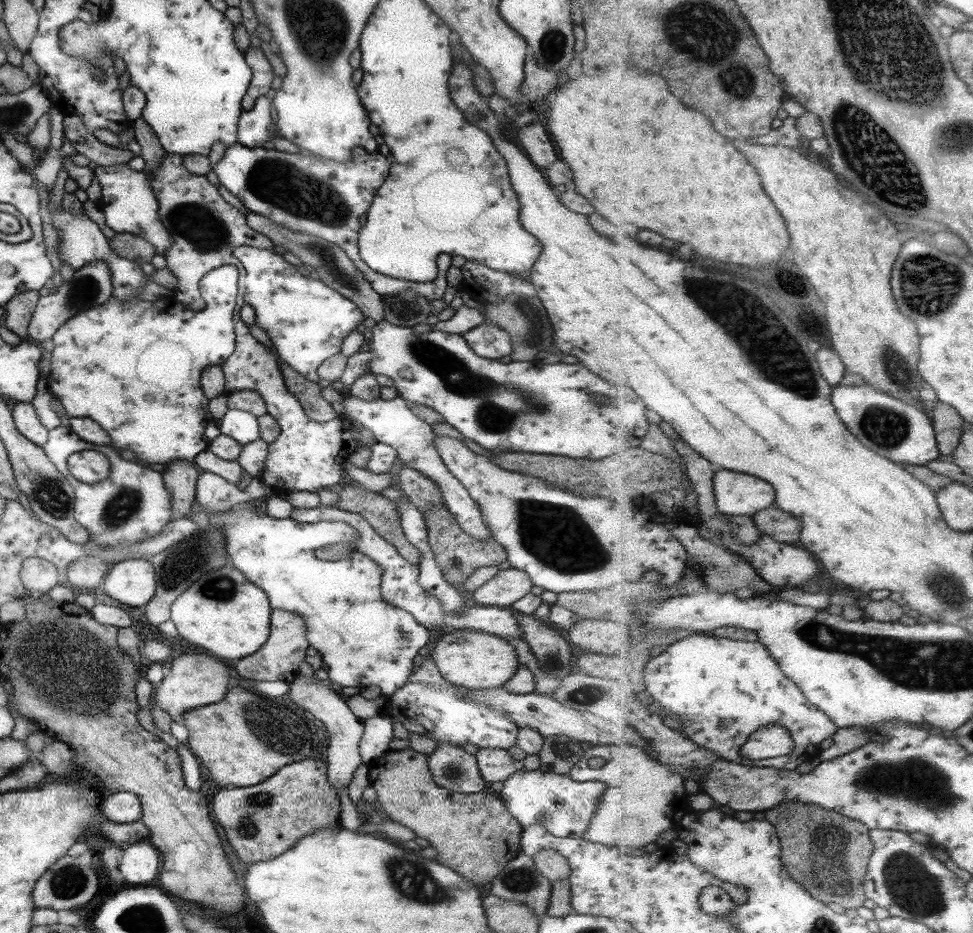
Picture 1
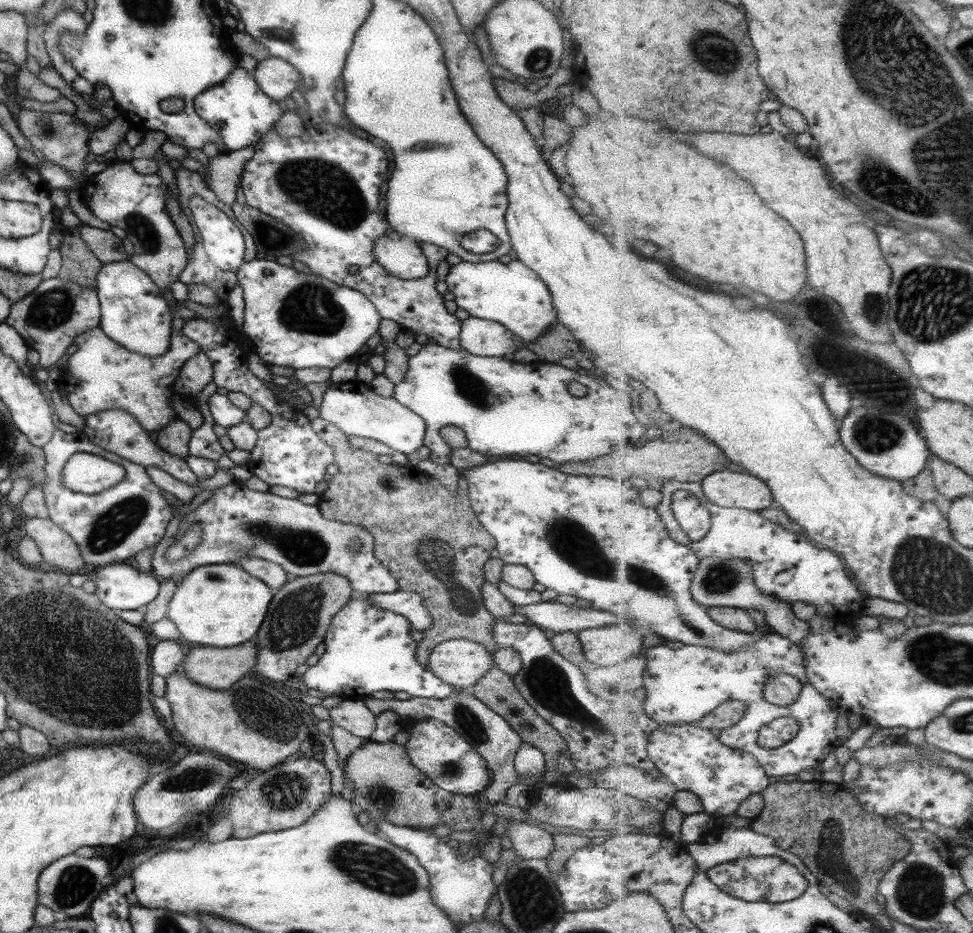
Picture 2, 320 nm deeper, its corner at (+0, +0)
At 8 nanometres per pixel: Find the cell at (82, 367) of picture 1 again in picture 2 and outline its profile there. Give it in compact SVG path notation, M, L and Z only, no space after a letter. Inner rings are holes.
M99 327L82 332L75 338L74 345L77 351L64 358L66 369L60 377L53 377L52 386L67 395L67 402L81 418L112 408L126 410L151 436L177 417L169 405L168 398L172 394L169 388L180 366L200 351L180 330L172 330L167 352L155 358L129 352L105 336Z

